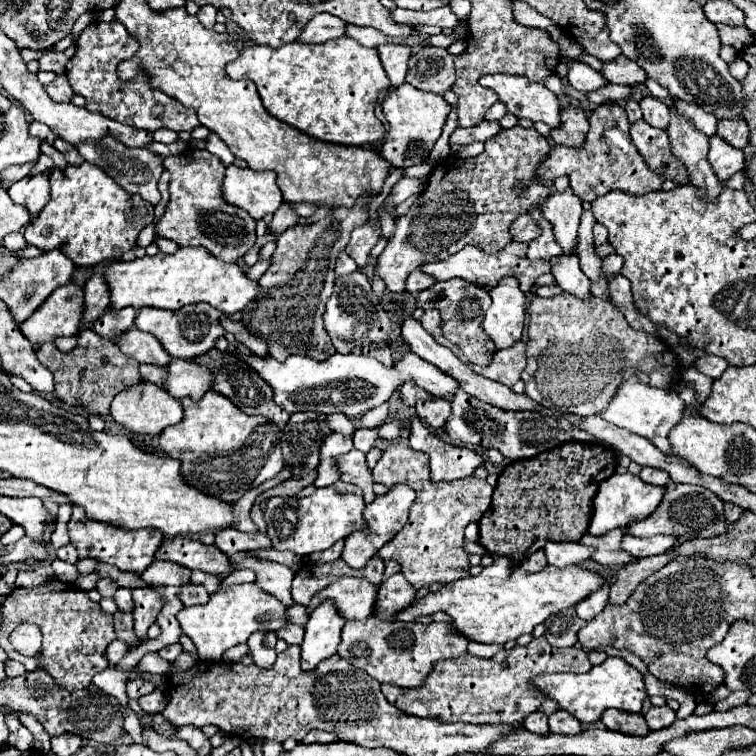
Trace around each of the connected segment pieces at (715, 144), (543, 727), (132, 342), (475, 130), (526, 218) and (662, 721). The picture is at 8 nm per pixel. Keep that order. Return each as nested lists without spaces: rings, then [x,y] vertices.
[[[718,134],[710,136],[710,150],[708,150],[708,162],[712,164],[716,176],[726,182],[734,172],[744,168],[744,152],[730,146],[724,138],[718,138]]]
[[[540,710],[528,714],[528,716],[524,718],[522,726],[524,726],[526,730],[534,732],[534,734],[548,734],[548,732],[550,732],[550,730],[548,730],[548,716],[546,716],[544,712],[540,712]]]
[[[138,328],[134,330],[126,330],[126,334],[122,334],[122,338],[118,338],[118,348],[138,360],[138,362],[148,362],[148,364],[168,364],[170,362],[170,354],[162,348],[162,344],[146,332],[140,332]]]
[[[486,122],[486,124],[478,124],[466,130],[460,130],[460,138],[450,138],[450,144],[472,144],[472,142],[486,142],[488,138],[492,138],[494,134],[498,134],[500,122]]]
[[[524,212],[512,222],[510,232],[516,242],[530,242],[530,240],[538,238],[538,232],[542,232],[542,230],[538,230],[538,224],[530,216],[530,212]]]
[[[660,706],[660,708],[650,708],[646,714],[644,714],[650,730],[660,730],[660,728],[666,728],[666,726],[672,726],[674,720],[676,720],[676,712],[670,708],[670,706]]]

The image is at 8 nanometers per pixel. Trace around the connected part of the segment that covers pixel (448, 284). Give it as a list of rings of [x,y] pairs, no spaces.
[[[460,278],[436,282],[430,286],[430,290],[422,290],[416,296],[416,304],[422,306],[424,310],[428,308],[438,308],[442,310],[442,332],[444,336],[456,344],[462,354],[472,362],[472,364],[490,364],[492,356],[496,354],[496,346],[490,342],[488,334],[482,330],[482,318],[490,306],[490,296],[482,286],[474,286],[472,282],[464,282]]]

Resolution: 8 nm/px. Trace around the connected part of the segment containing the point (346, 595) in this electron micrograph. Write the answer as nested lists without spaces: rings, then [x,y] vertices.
[[[340,578],[332,582],[326,590],[322,590],[308,606],[308,612],[312,612],[320,602],[330,598],[338,612],[346,620],[366,620],[374,616],[376,598],[378,598],[378,586],[370,586],[366,578]]]

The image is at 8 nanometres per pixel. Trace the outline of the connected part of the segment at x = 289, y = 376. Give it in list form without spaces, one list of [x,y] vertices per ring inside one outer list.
[[[406,352],[392,368],[382,366],[378,360],[356,354],[334,354],[326,362],[318,362],[304,356],[290,356],[286,362],[276,362],[272,356],[266,360],[246,358],[246,362],[274,388],[274,402],[286,412],[342,412],[346,416],[362,416],[364,412],[384,404],[392,392],[406,380],[414,380],[434,398],[454,396],[460,390],[458,382],[448,374],[442,374],[436,366],[430,366],[412,352]]]

